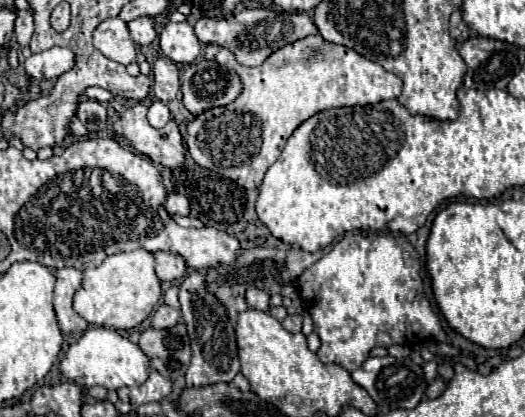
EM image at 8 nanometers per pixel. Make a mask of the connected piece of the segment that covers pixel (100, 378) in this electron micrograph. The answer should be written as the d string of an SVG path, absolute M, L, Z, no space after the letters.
M92 327L88 329L80 341L72 343L70 349L60 359L60 373L78 383L80 387L102 385L106 389L120 389L120 387L138 387L150 375L150 357L142 353L140 345L132 343L130 339L122 337L116 329Z

